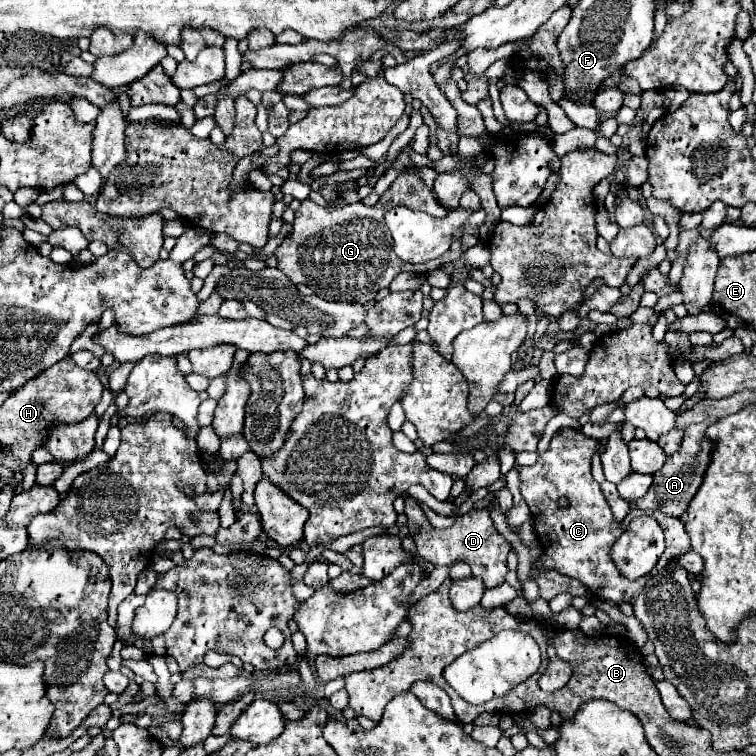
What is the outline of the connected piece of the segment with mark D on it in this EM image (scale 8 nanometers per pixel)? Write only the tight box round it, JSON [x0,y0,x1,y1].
[405,497,511,589]

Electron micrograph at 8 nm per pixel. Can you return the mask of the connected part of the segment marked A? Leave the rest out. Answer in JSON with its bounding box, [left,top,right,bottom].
[635,419,715,517]

